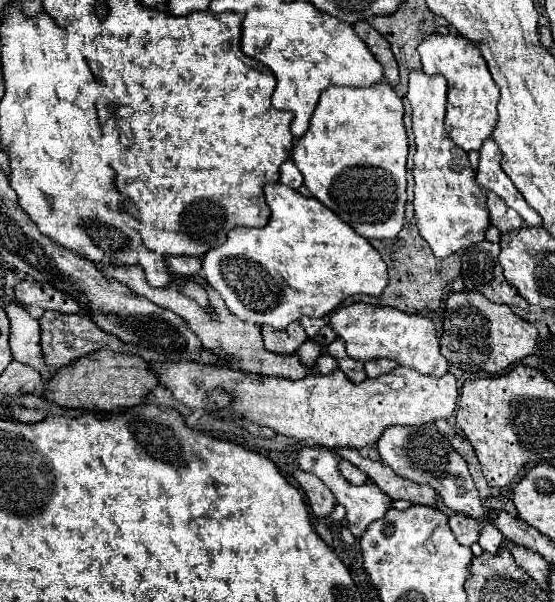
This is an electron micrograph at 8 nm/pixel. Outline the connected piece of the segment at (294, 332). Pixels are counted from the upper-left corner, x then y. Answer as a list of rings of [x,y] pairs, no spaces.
[[[292,322],[286,330],[274,330],[272,326],[262,326],[262,338],[266,350],[276,354],[294,354],[308,336],[300,322]]]

